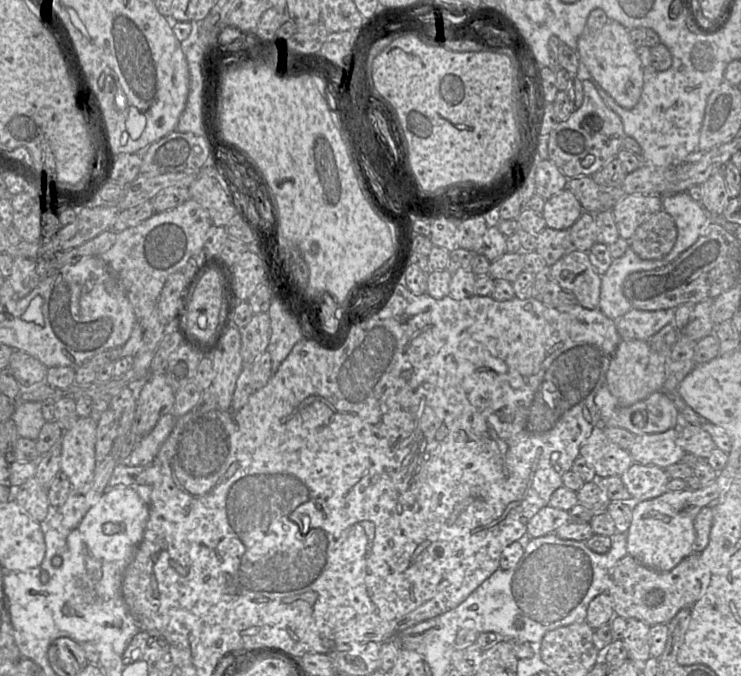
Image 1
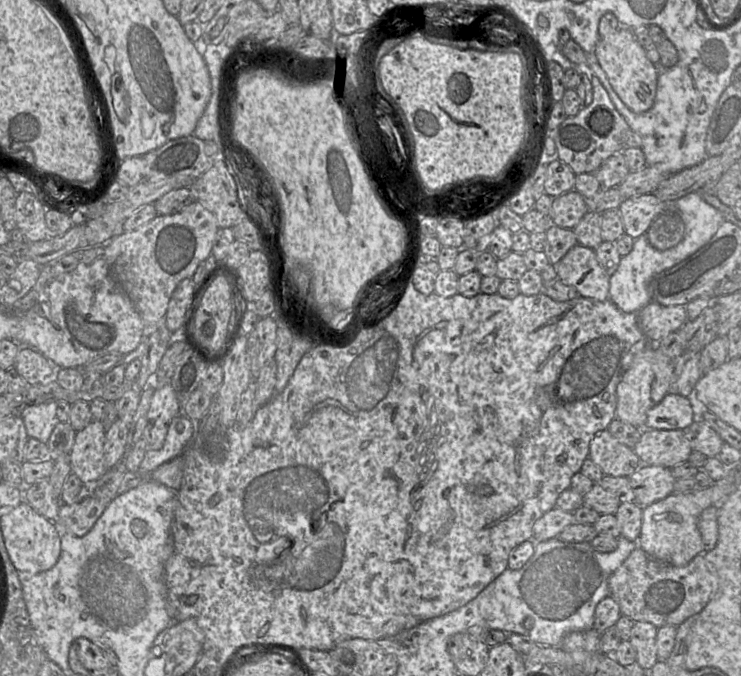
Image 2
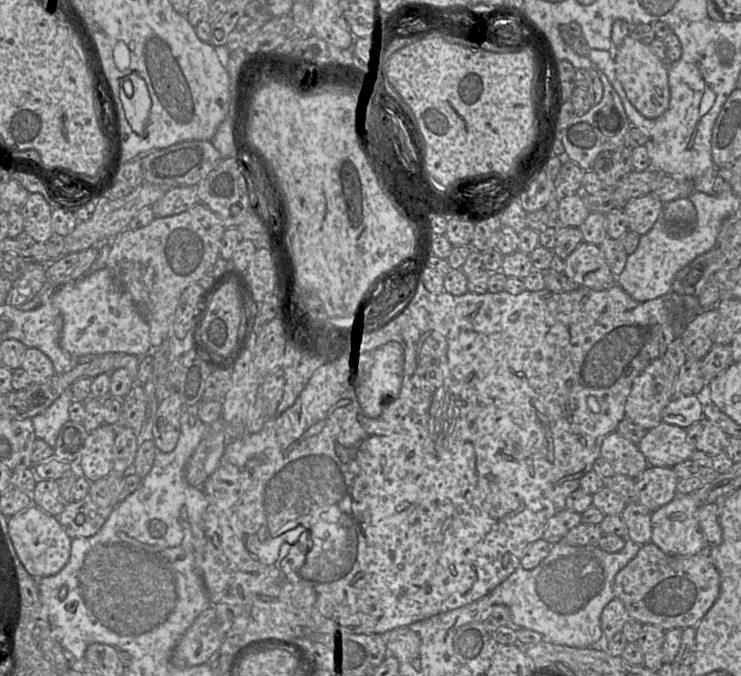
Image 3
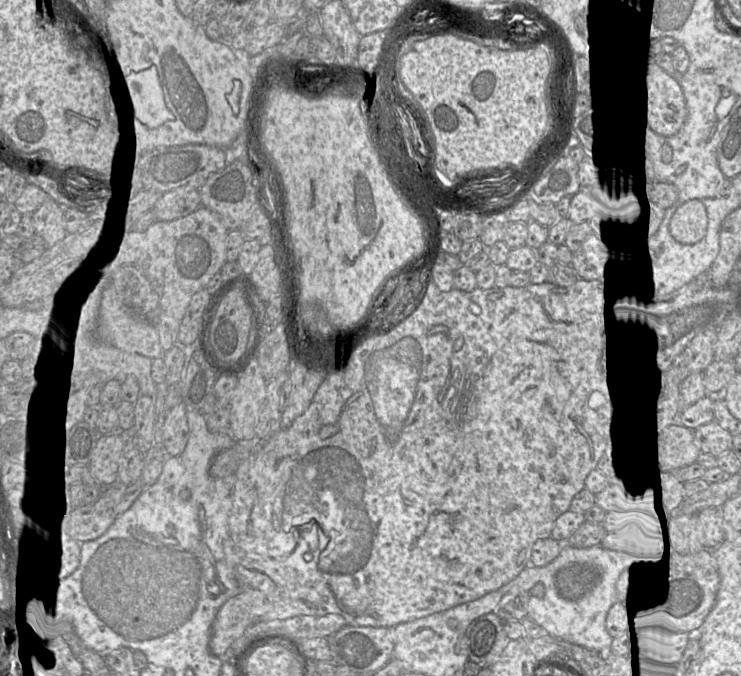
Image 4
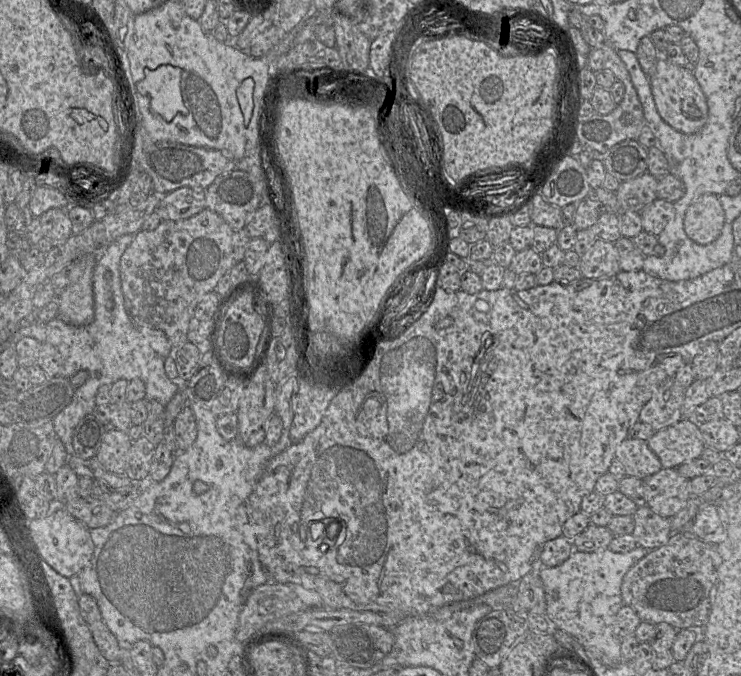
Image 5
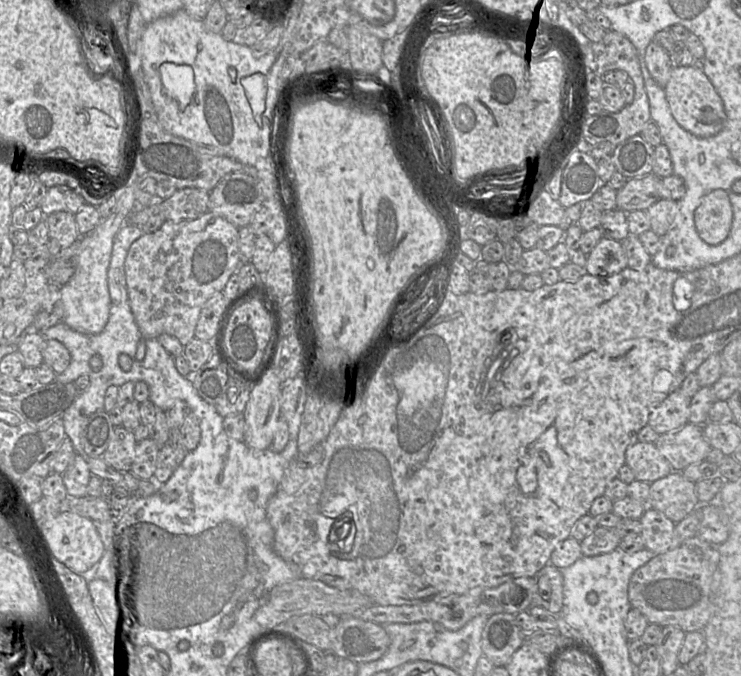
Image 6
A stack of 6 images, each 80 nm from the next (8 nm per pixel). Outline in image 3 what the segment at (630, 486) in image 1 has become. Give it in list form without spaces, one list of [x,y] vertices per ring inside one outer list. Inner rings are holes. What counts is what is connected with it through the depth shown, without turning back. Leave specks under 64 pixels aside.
[[[648,466],[635,479],[637,502],[651,513],[668,504],[677,495],[679,478],[671,467]]]

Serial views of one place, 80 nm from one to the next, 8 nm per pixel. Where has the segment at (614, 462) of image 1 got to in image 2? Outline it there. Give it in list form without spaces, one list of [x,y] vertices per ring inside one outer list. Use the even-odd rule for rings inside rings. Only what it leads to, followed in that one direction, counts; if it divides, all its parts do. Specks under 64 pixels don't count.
[[[607,429],[595,434],[588,457],[607,476],[629,478],[642,465],[633,448],[618,441]]]

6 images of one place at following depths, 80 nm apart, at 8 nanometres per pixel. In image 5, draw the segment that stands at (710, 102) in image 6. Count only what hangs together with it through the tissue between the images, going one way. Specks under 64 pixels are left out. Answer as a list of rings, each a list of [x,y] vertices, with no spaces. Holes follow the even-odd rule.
[[[660,58],[649,80],[656,108],[671,127],[681,133],[692,134],[705,126],[708,120],[707,99],[690,67],[680,67]]]

